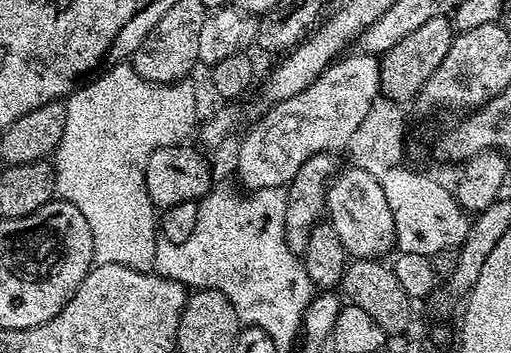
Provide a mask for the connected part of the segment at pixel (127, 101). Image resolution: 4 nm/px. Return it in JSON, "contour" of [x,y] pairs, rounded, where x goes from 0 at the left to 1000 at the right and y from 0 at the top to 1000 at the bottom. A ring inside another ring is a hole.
{"contour":[[[249,173],[211,187],[186,221],[149,244],[129,272],[127,377],[119,377],[115,419],[104,442],[108,550],[151,581],[166,626],[174,626],[174,660],[182,660],[186,745],[211,742],[209,711],[225,711],[225,722],[213,734],[221,751],[294,771],[307,674],[307,592],[292,569],[280,482],[299,431],[317,416],[352,414],[364,397],[358,391],[374,368],[384,368],[382,246],[374,229],[294,235],[270,212]]]}

